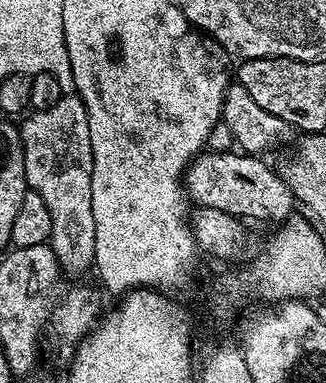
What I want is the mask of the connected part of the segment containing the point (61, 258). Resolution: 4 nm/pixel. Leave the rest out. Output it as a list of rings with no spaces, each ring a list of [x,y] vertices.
[[[64,96],[48,110],[28,113],[23,120],[19,135],[23,141],[25,176],[28,187],[45,200],[45,208],[49,208],[49,216],[53,219],[49,245],[66,273],[68,270],[71,274],[83,274],[95,266],[97,248],[97,224],[93,214],[93,144],[87,109],[78,96]]]

